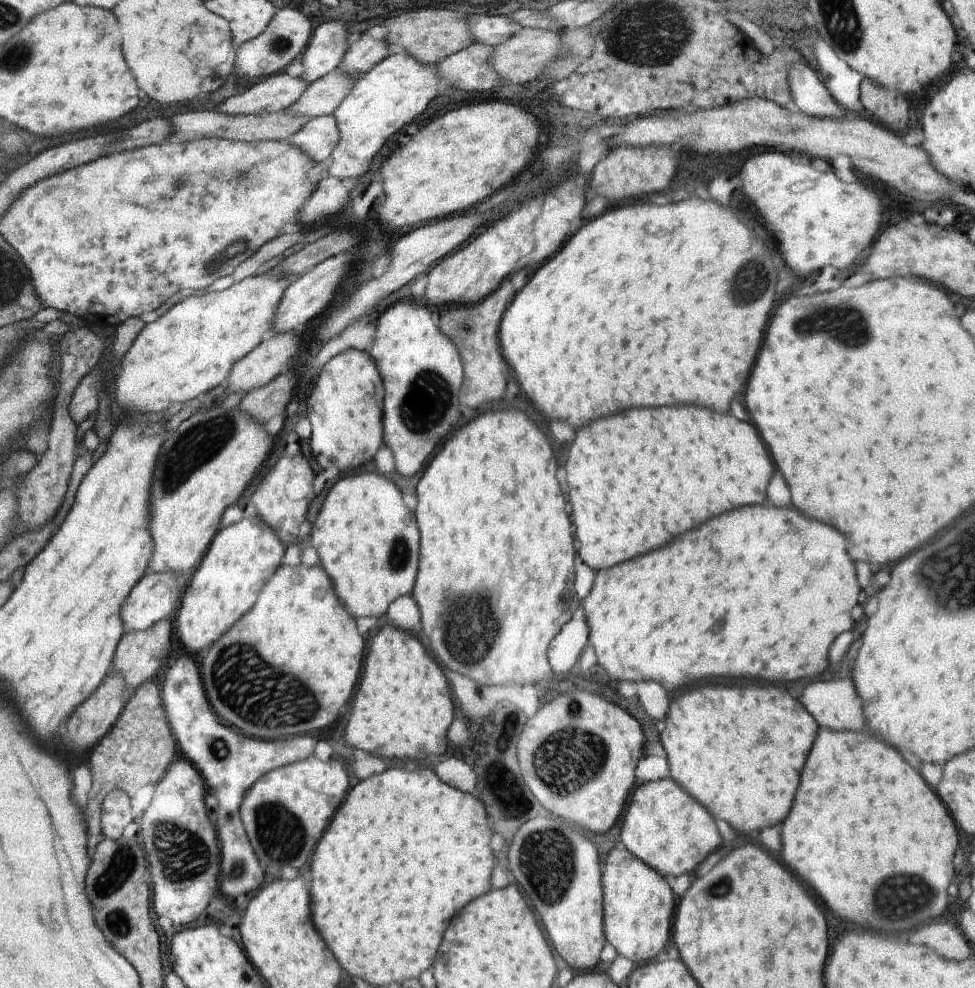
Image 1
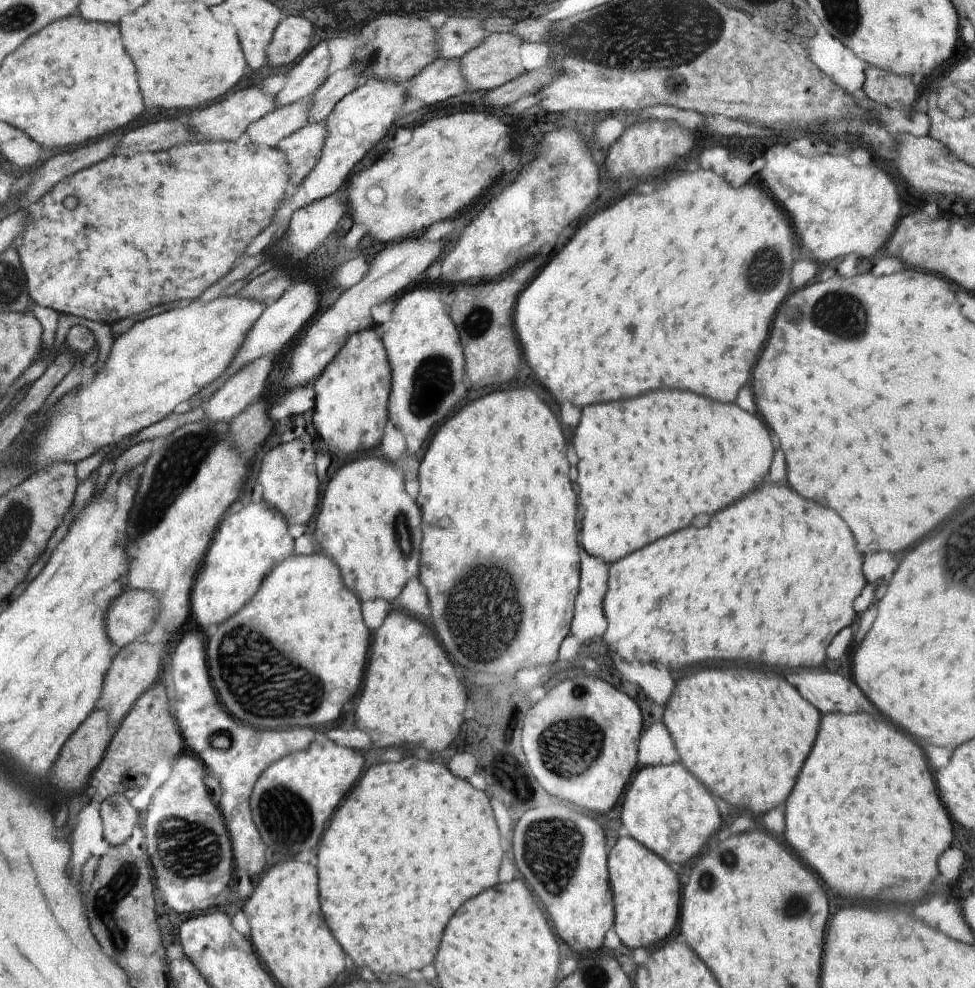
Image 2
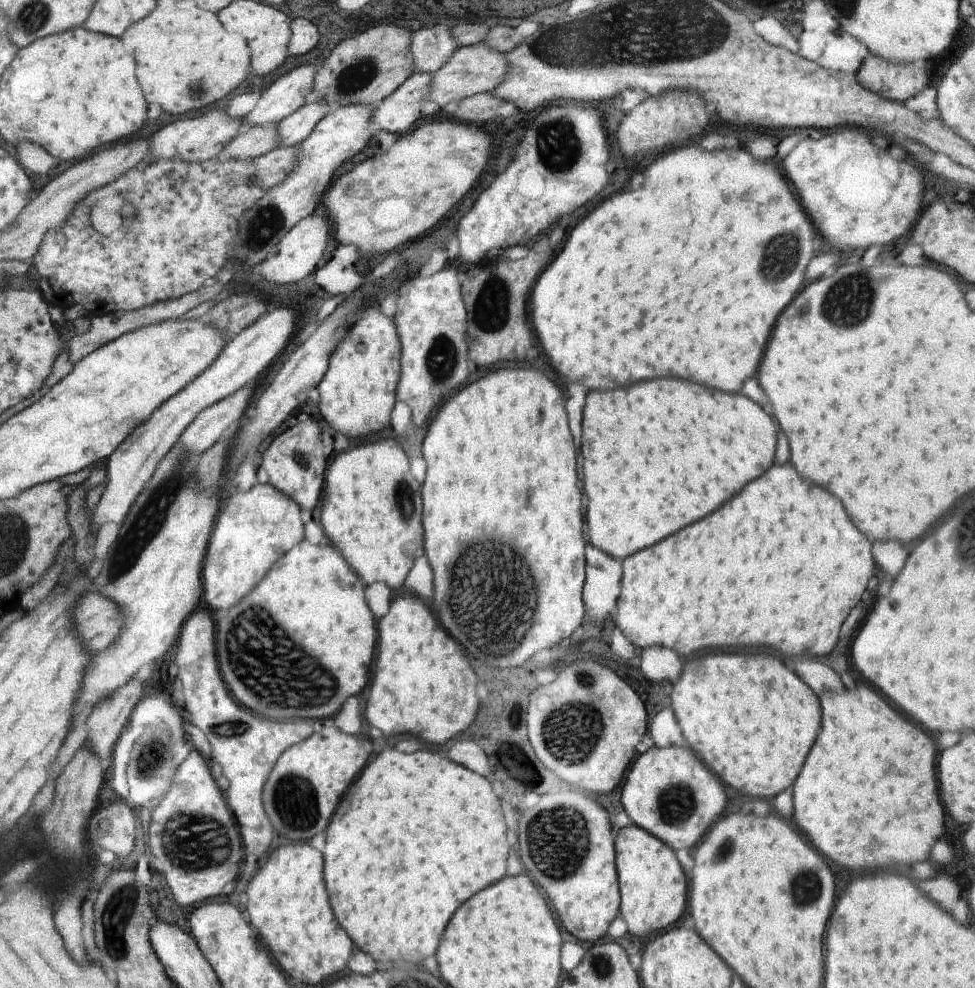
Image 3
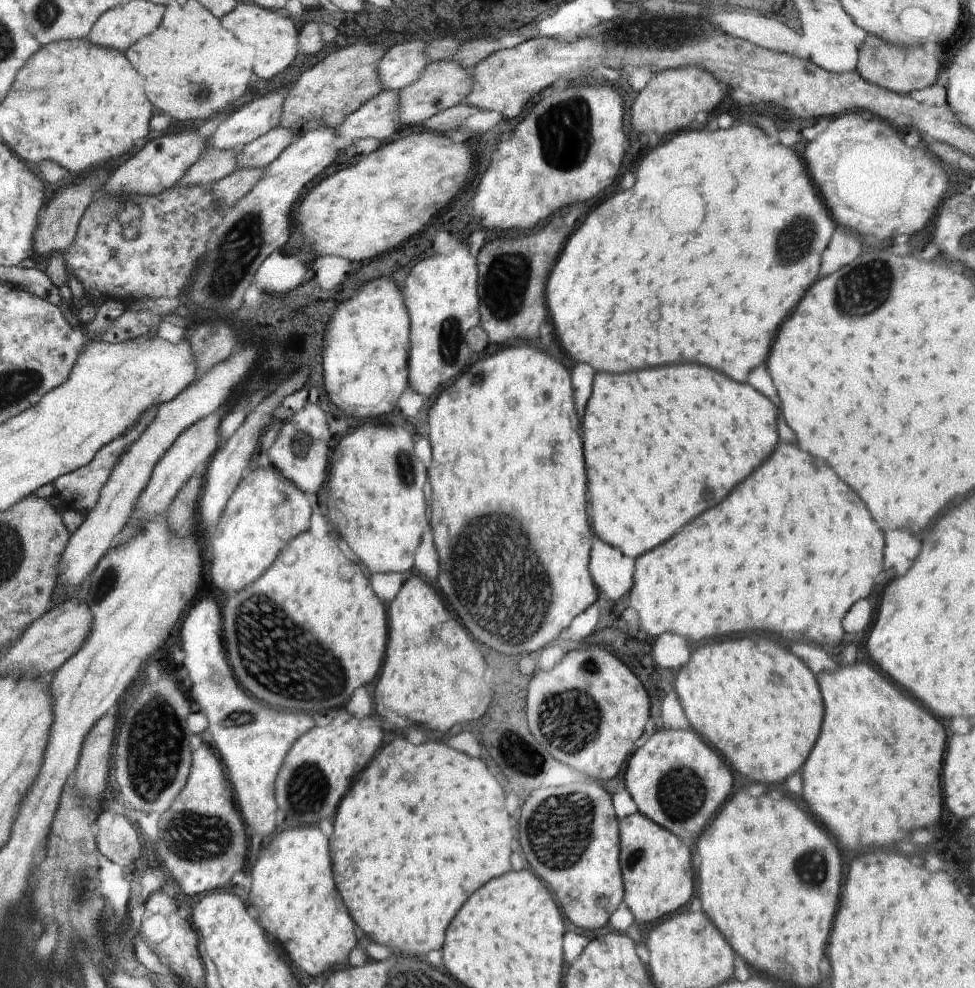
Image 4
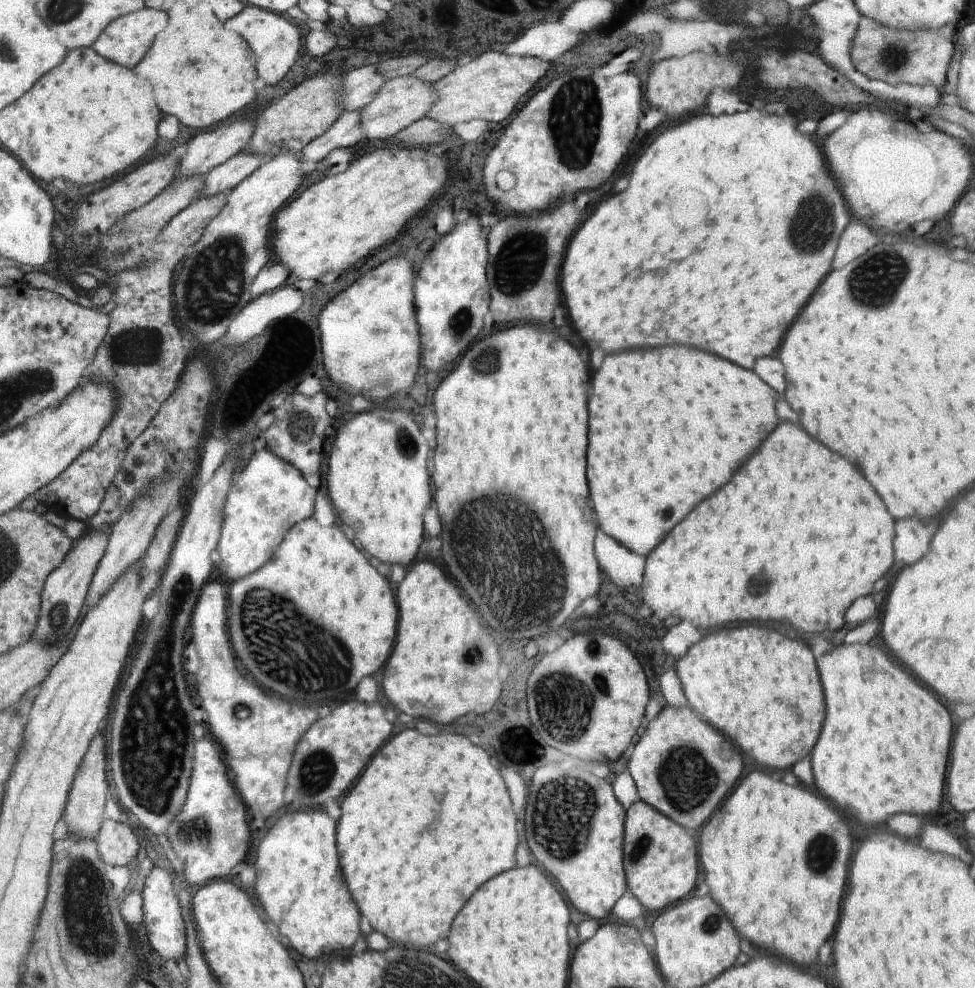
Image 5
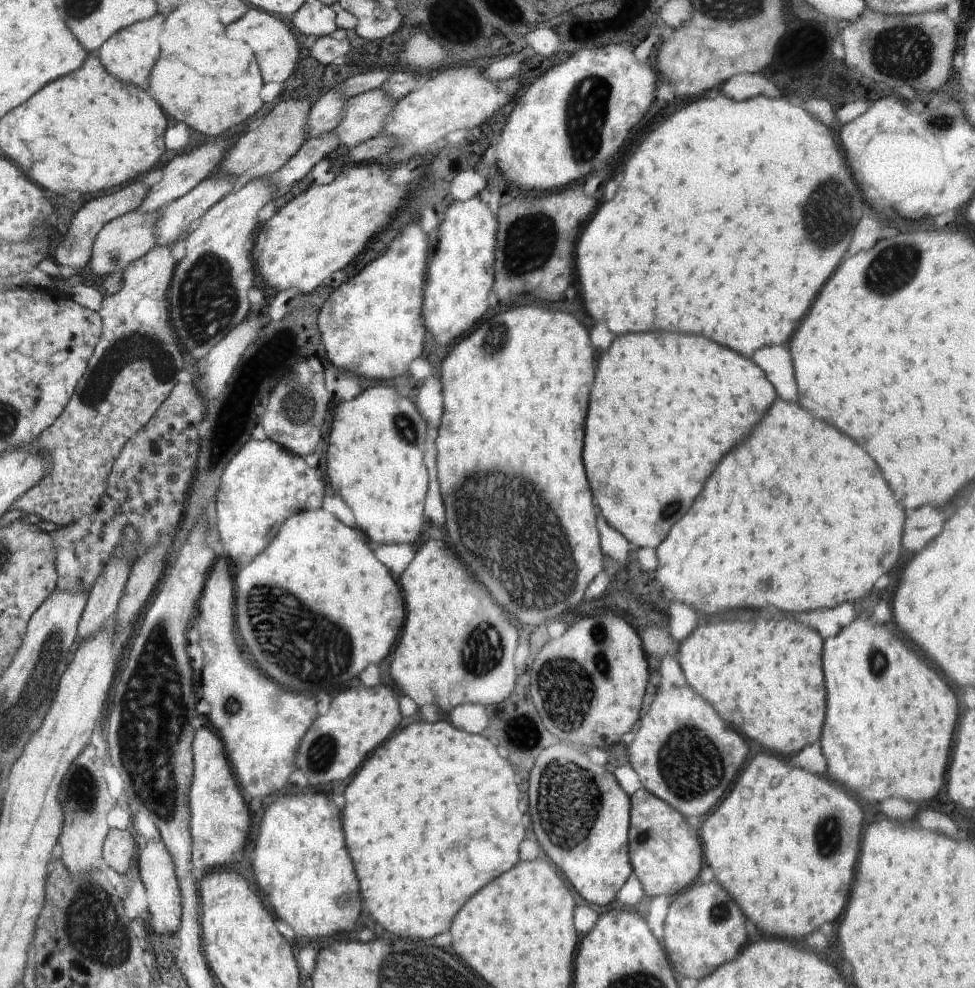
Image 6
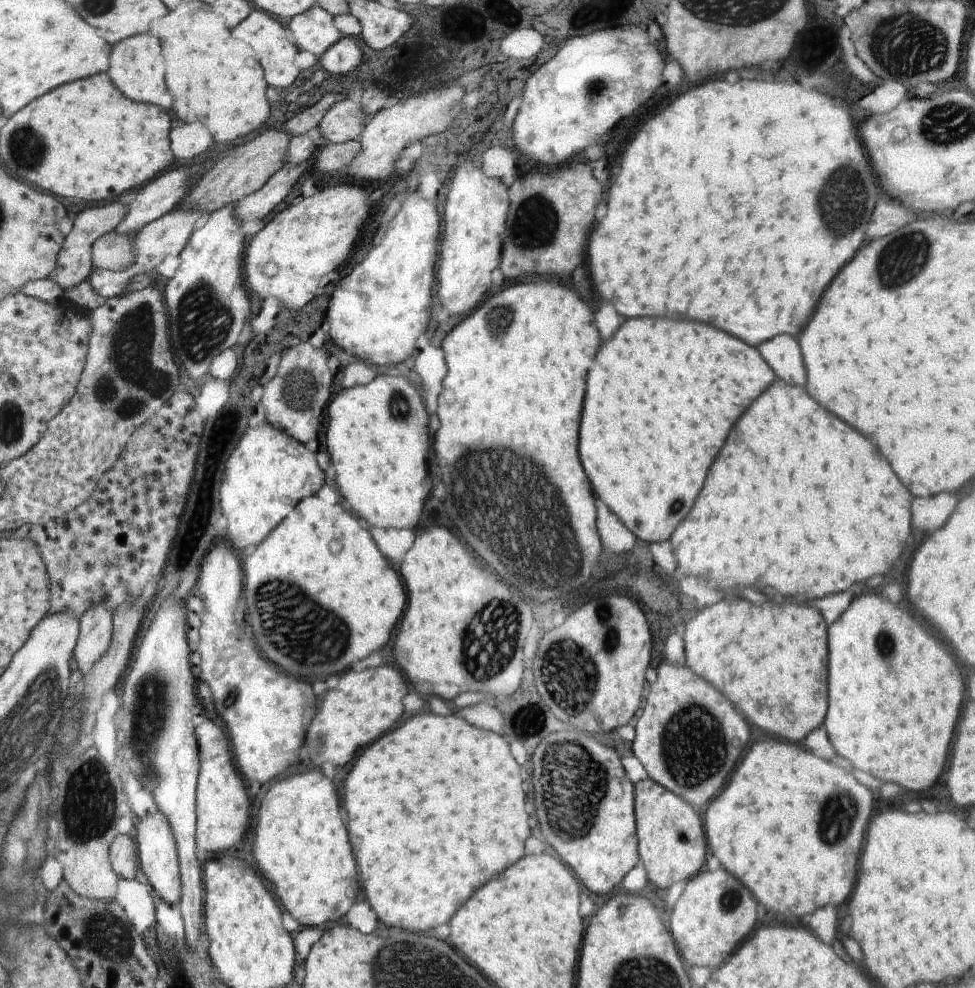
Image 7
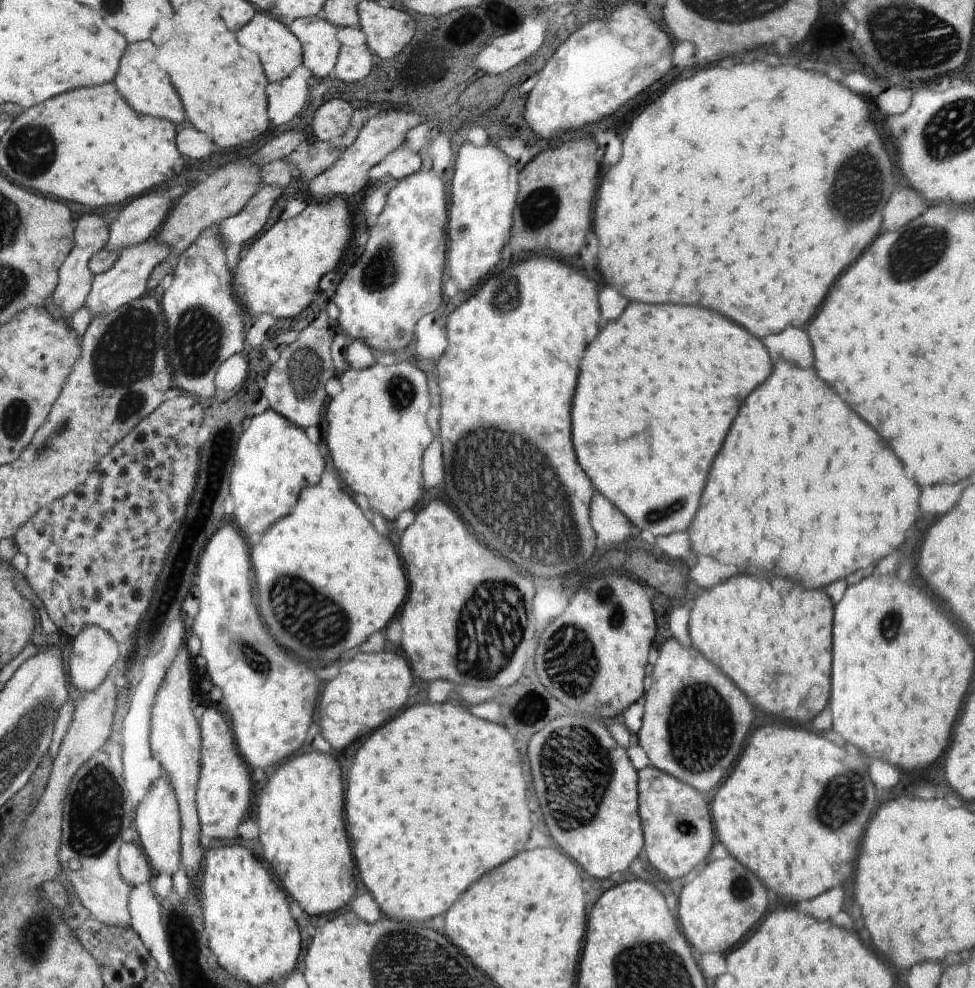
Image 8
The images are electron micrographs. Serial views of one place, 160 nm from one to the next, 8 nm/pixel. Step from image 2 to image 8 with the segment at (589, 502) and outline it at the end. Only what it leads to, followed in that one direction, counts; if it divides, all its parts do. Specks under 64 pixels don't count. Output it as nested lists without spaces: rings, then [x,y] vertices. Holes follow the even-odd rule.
[[[628,304],[624,314],[616,322],[606,324],[604,330],[592,340],[592,344],[586,348],[586,356],[580,362],[580,378],[578,378],[578,388],[576,388],[574,406],[572,406],[572,442],[578,456],[578,464],[588,474],[595,490],[602,492],[639,532],[646,530],[656,537],[687,532],[694,515],[698,512],[700,494],[704,490],[712,460],[722,448],[724,436],[728,434],[730,424],[736,418],[738,408],[742,406],[744,398],[756,386],[760,386],[770,374],[772,374],[770,355],[762,346],[762,342],[750,336],[744,328],[740,328],[732,320],[724,318],[722,314],[710,312],[706,308],[694,308],[694,306]]]

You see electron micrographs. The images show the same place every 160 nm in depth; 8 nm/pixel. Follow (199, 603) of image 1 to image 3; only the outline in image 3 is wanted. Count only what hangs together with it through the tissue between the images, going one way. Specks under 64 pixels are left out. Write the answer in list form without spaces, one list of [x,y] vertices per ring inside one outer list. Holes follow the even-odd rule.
[[[258,484],[244,494],[230,494],[220,505],[203,560],[204,600],[218,610],[230,610],[268,574],[280,555],[304,540],[301,508],[270,484]]]

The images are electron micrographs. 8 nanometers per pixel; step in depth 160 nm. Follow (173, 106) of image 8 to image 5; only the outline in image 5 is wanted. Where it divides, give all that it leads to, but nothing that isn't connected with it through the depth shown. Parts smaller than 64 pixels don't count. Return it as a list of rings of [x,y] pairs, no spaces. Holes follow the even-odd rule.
[[[152,8],[138,14],[126,14],[126,18],[118,18],[118,22],[114,22],[114,26],[102,34],[102,42],[92,48],[120,66],[134,68],[152,46],[154,36],[164,30],[166,24],[168,16]]]

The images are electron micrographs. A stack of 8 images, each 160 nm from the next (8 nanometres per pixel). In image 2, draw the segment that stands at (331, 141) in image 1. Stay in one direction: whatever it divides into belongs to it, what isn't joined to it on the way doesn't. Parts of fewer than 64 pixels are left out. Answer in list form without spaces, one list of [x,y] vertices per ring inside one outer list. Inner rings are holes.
[[[321,120],[305,124],[275,146],[286,155],[291,168],[291,179],[297,187],[319,161],[326,137],[327,126],[325,120]]]

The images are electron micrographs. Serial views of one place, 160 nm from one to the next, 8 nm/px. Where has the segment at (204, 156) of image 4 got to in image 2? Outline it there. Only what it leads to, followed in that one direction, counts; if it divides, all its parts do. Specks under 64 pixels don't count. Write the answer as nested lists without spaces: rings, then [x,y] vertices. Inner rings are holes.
[[[314,93],[308,97],[278,106],[271,113],[265,114],[260,120],[247,128],[248,136],[254,144],[274,148],[285,136],[295,133],[311,120],[311,103]]]

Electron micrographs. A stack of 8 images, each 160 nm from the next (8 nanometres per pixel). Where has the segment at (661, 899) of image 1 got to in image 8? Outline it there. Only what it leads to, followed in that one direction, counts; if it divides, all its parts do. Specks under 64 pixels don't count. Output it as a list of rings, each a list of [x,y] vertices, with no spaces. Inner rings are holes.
[[[648,766],[642,769],[638,772],[637,777],[639,815],[646,858],[662,874],[662,880],[668,882],[683,876],[691,877],[704,864],[706,856],[716,843],[710,802],[706,802],[693,786],[672,778],[672,776],[656,767]]]

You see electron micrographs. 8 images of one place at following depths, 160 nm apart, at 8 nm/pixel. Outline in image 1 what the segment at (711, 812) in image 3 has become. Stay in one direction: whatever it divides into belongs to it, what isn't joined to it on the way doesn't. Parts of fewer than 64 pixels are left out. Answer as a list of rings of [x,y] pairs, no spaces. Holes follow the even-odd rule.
[[[671,778],[649,782],[636,789],[624,816],[620,840],[636,858],[664,878],[692,872],[722,844],[712,815]]]

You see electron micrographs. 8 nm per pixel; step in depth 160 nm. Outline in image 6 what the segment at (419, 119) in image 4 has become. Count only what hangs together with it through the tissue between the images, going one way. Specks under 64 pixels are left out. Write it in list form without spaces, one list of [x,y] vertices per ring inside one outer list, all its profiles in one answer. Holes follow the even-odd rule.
[[[376,89],[349,98],[344,106],[344,114],[334,130],[338,142],[352,149],[379,136],[396,102],[386,92]]]

